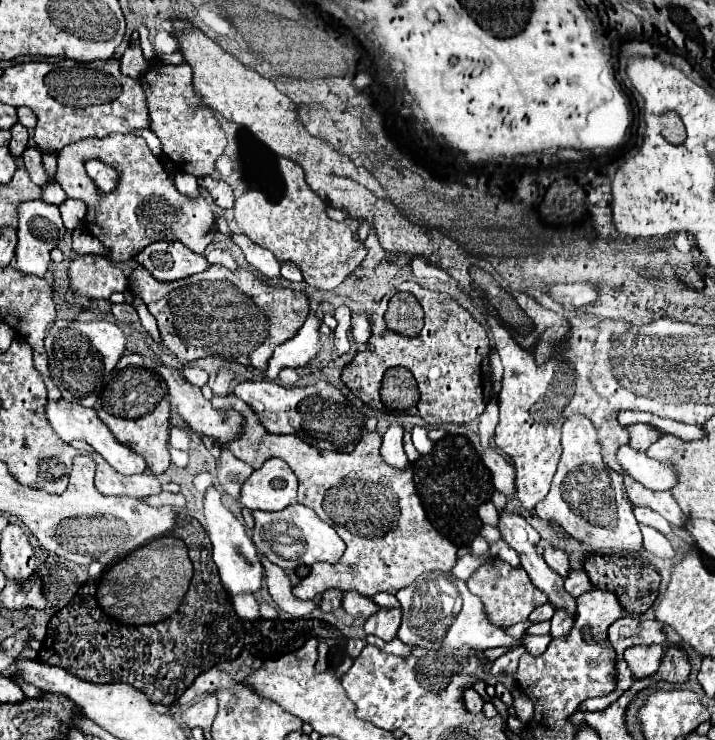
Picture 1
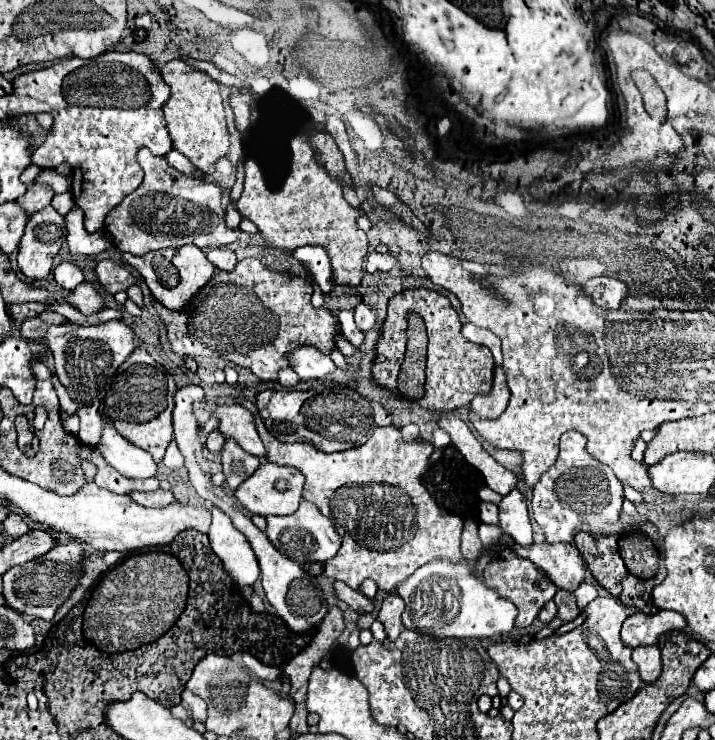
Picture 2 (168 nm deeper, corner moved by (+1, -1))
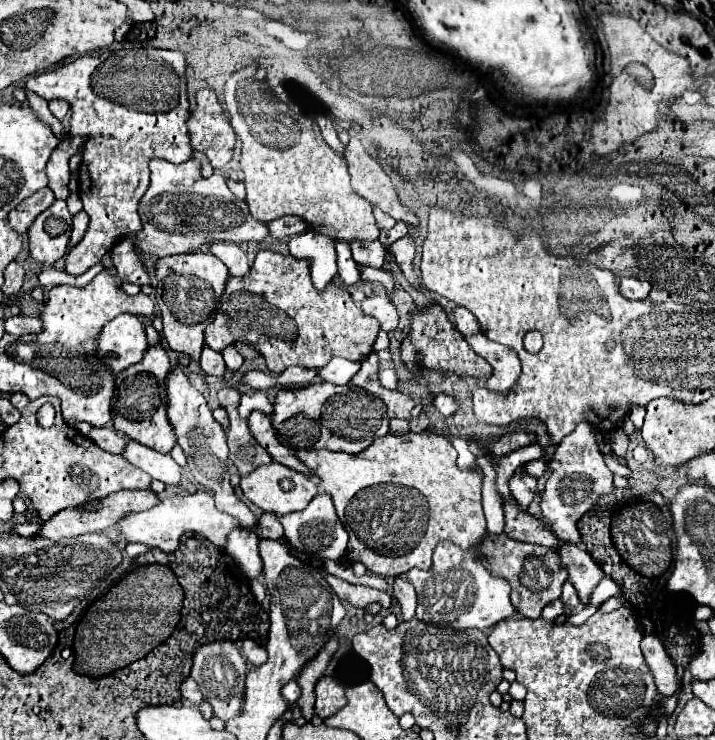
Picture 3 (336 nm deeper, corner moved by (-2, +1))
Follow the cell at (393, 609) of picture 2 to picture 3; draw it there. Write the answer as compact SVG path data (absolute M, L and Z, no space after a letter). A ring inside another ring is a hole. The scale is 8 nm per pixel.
M395 578L393 598L401 606L401 620L405 620L405 622L411 620L415 616L415 608L417 608L417 592L415 592L415 588L409 582L405 582L401 578Z

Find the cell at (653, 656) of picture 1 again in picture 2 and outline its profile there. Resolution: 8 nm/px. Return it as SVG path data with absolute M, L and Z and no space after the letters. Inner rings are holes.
M638 646L632 652L632 660L638 664L640 676L644 682L652 684L658 680L662 672L662 660L660 660L660 650L656 646Z

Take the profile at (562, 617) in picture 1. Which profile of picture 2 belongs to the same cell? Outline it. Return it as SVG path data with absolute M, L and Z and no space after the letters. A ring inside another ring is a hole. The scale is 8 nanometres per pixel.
M558 590L556 596L554 596L554 602L558 606L558 616L564 620L564 622L570 622L574 620L580 612L578 612L578 606L576 606L576 598L572 592L568 590Z

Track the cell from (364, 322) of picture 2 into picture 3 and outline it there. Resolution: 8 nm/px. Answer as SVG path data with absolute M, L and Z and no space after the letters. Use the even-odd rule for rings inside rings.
M385 294L383 296L369 296L369 298L361 300L359 306L361 306L361 310L365 314L369 314L369 316L373 316L373 318L379 320L381 330L385 330L385 332L395 330L397 320L399 320L397 318L397 310L395 310L393 302Z

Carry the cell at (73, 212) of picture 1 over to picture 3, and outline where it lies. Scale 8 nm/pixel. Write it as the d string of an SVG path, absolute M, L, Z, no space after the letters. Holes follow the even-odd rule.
M81 210L79 214L75 214L73 216L73 232L71 232L71 244L75 246L81 238L83 238L83 234L85 234L85 230L87 230L87 214Z

